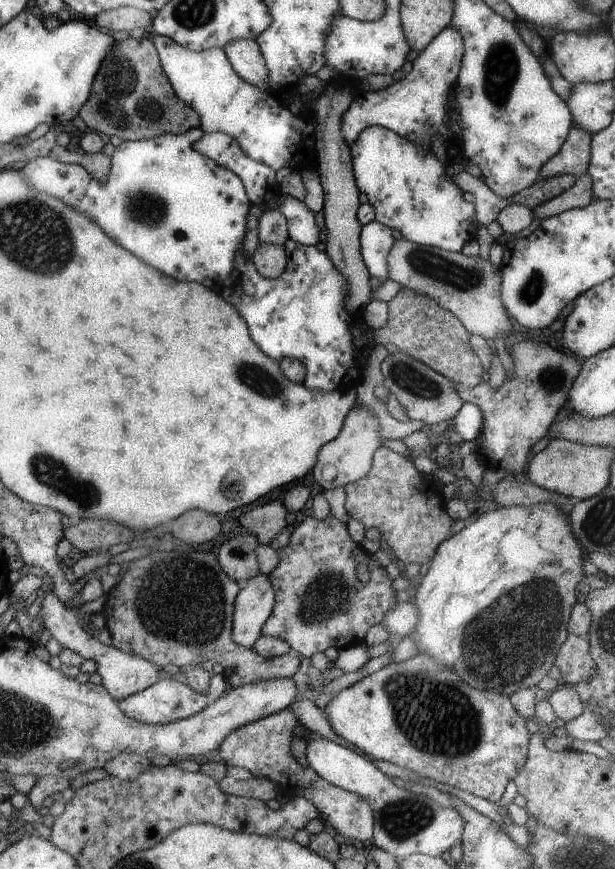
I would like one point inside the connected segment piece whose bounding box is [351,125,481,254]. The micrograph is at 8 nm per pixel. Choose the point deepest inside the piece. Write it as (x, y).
(415, 196)

